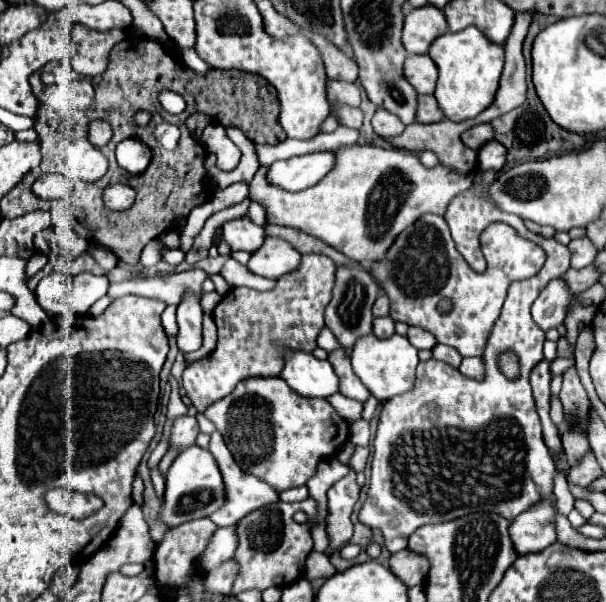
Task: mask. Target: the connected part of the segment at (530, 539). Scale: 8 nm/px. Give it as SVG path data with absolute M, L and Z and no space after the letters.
M555 497L551 501L543 501L543 505L535 505L535 509L527 509L511 521L511 539L519 555L537 553L551 545L557 539L555 531Z

